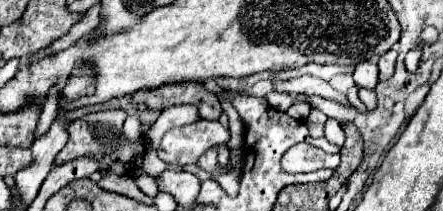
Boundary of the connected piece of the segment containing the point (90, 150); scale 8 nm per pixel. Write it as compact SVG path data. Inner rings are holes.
M106 110L106 112L96 112L96 114L86 114L74 122L68 124L68 144L60 150L60 154L56 156L54 164L66 164L74 158L80 156L94 156L100 162L100 172L102 176L108 174L114 166L122 164L124 168L128 168L134 162L134 148L130 144L130 140L124 136L122 132L122 124L126 120L126 112L124 110Z

